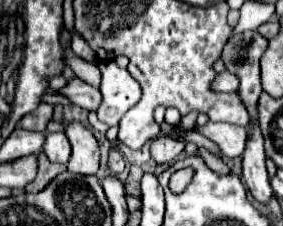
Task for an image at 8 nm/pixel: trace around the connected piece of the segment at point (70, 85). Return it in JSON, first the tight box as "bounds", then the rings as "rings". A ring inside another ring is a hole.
{"bounds":[47,78,101,110],"rings":[[[71,78],[61,90],[52,90],[49,88],[47,90],[48,94],[61,94],[65,96],[71,104],[75,106],[81,106],[85,110],[97,110],[99,102],[101,102],[101,94],[97,88],[89,86],[87,82],[83,82],[81,78]]]}

